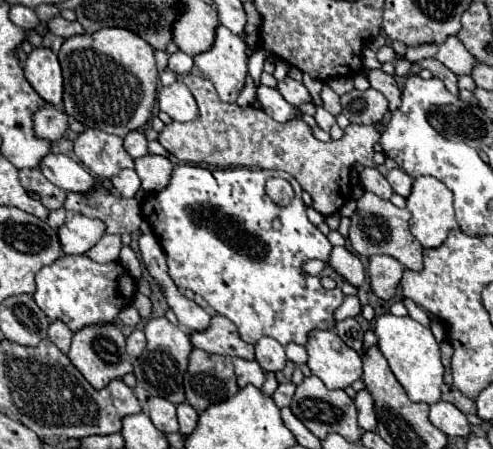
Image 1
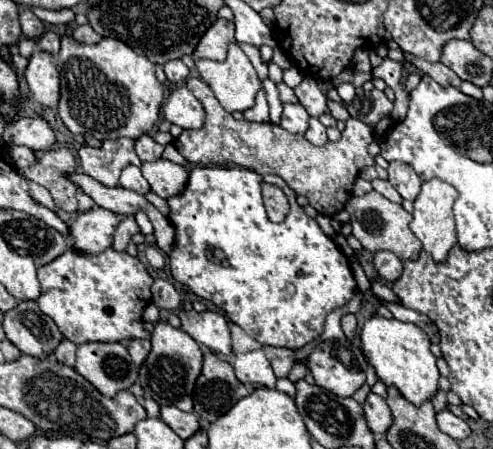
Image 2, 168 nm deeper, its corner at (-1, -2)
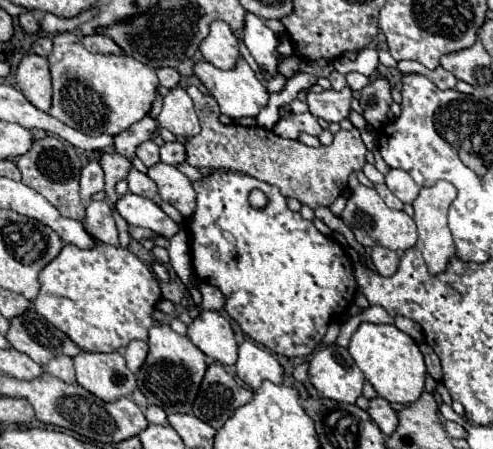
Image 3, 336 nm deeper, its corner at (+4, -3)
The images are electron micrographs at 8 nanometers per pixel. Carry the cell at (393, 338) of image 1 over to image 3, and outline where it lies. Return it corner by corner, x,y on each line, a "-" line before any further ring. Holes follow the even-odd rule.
361,322
349,344
349,354
373,384
377,394
389,402
413,404
425,392
425,362
415,340
401,332
395,324

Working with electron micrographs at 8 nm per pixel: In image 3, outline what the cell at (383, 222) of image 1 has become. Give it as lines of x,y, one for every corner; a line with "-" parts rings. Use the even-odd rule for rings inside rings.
357,182
353,186
353,194
349,196
341,218
353,230
357,242
363,244
365,248
385,246
385,248
401,254
407,248
413,248
417,242
417,226
415,226
413,218
407,216
403,210
391,210
381,200
381,196
375,192
375,188
367,188
367,186
361,186

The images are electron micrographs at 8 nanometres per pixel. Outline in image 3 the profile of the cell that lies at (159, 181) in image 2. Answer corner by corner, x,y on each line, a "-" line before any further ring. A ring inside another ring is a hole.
159,162
147,170
147,176
157,184
159,198
163,202
173,204
185,218
189,218
195,210
195,192
191,180
181,174
175,166

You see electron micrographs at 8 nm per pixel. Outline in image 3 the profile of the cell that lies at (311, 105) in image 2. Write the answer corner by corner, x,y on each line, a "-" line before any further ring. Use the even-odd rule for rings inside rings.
345,86
341,92
325,90
321,94
307,92
307,106
315,118
323,118
325,122
341,122
351,110
351,88

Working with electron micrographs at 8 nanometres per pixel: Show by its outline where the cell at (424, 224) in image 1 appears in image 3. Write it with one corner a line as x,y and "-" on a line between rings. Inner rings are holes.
439,180
437,184
433,184
429,188
421,188
419,196
413,202
413,210
415,210
413,220
415,220
417,232
419,232
417,248
421,250
425,262
427,262
429,274
443,272
445,266
447,266
447,260
455,254
455,242
453,242
449,226
447,226
447,210
451,206
451,202
455,200
455,196
457,196
455,186
449,184
449,182
445,182
445,180

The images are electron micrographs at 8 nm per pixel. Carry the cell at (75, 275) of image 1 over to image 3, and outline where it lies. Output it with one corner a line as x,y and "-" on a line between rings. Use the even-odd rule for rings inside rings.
65,244
55,260
39,274
41,292
35,310
61,332
67,332
85,352
115,352
131,340
147,342
147,332
155,324
151,318
161,298
159,280
127,248
97,244
95,248
75,248

